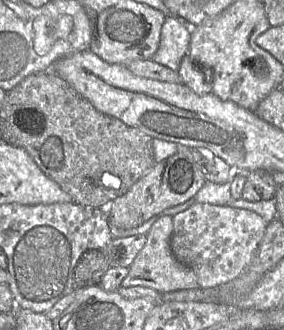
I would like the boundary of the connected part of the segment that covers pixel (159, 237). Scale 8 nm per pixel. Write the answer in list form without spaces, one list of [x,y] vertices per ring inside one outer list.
[[[160,217],[146,234],[146,243],[129,266],[127,276],[122,280],[121,287],[143,286],[156,290],[158,293],[198,288],[195,272],[180,263],[173,255],[170,239],[173,232],[173,217]]]

